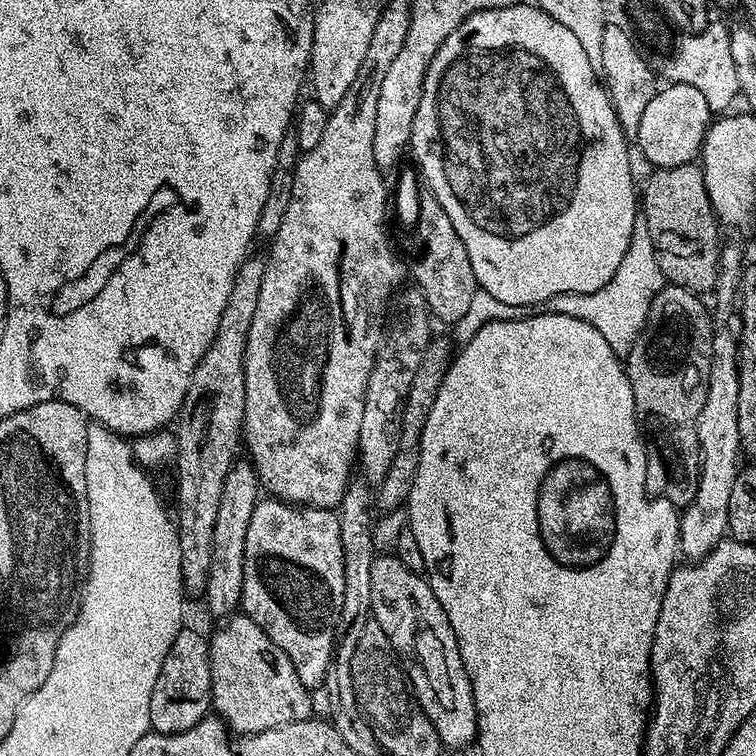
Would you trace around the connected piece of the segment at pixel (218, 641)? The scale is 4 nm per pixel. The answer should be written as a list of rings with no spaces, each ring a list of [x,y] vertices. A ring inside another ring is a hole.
[[[233,614],[223,621],[208,642],[212,708],[233,733],[253,736],[262,730],[309,719],[313,693],[302,686],[294,662],[270,642],[266,630],[248,616]]]

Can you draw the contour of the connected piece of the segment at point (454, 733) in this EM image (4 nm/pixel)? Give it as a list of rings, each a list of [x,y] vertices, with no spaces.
[[[395,554],[377,555],[371,567],[370,602],[372,603],[371,619],[376,620],[378,626],[382,626],[386,638],[392,644],[392,651],[402,661],[410,691],[426,714],[426,718],[430,718],[441,745],[445,749],[471,745],[476,738],[474,690],[470,686],[466,666],[462,666],[462,658],[458,650],[458,642],[454,638],[454,630],[450,626],[450,618],[446,618],[446,610],[442,610],[442,602],[434,598],[434,590],[430,590],[427,579],[421,573],[402,566],[402,562]]]

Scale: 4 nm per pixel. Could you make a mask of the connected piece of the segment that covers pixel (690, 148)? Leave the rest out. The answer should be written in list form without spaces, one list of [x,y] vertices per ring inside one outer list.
[[[665,83],[654,94],[654,98],[650,98],[642,114],[635,147],[640,147],[641,154],[652,163],[653,169],[693,163],[704,146],[704,135],[708,133],[708,125],[713,116],[705,97],[694,86]]]

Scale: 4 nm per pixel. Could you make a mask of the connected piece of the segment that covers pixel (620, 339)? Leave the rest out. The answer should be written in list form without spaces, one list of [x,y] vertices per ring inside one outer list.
[[[638,222],[634,226],[634,234],[630,238],[626,258],[622,258],[622,266],[618,266],[618,270],[614,270],[614,278],[610,278],[610,282],[606,282],[606,286],[602,286],[602,290],[594,290],[590,294],[567,292],[547,300],[546,308],[549,312],[566,314],[570,318],[578,318],[582,322],[594,326],[594,330],[598,330],[598,334],[602,334],[602,338],[606,338],[606,342],[610,342],[610,346],[615,352],[626,354],[631,350],[632,343],[638,338],[638,334],[644,331],[644,326],[648,322],[648,311],[652,305],[652,299],[658,294],[658,290],[664,287],[665,283],[666,277],[658,266],[658,258],[654,254],[654,246],[650,242],[648,227],[642,222]]]

